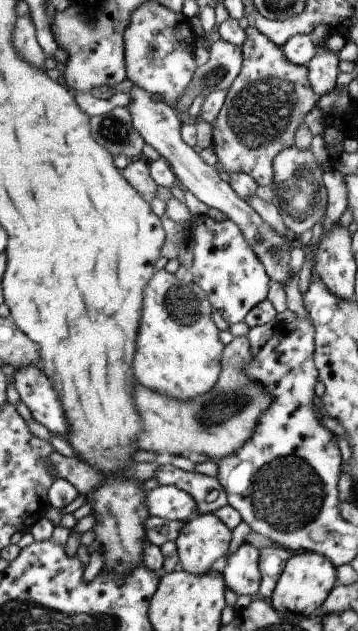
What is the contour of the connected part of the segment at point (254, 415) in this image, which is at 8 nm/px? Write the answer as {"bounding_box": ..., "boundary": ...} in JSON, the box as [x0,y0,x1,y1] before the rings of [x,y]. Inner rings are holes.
{"bounding_box":[136,334,271,463],"boundary":[[[248,334],[236,336],[226,345],[222,356],[222,373],[217,385],[210,392],[194,400],[180,401],[164,397],[148,387],[136,385],[138,409],[146,421],[146,433],[142,433],[142,449],[157,451],[163,458],[169,455],[197,452],[206,454],[216,463],[240,449],[250,438],[263,413],[270,407],[271,395],[263,383],[250,379],[247,369],[255,355],[251,352]]]}

